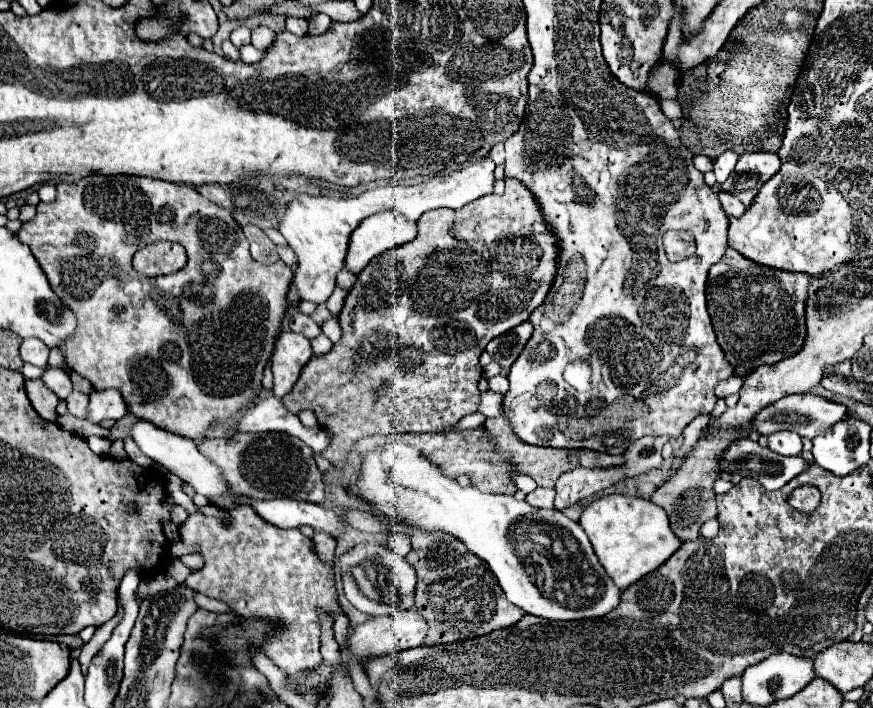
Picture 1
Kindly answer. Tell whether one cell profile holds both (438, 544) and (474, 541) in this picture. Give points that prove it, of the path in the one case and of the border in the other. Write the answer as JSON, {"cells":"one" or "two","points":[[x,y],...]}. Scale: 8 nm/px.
{"cells":"two","points":[[416,528],[418,531],[438,532],[454,536],[457,540],[460,540],[460,543],[464,544],[464,547],[472,555],[483,560],[488,566]]}

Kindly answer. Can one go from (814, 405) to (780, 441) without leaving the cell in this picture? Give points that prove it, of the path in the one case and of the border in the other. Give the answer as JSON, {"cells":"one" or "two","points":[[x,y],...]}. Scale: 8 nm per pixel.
{"cells":"two","points":[[768,437],[771,434],[774,434],[775,432],[793,431],[797,432],[797,434],[799,434],[799,436],[801,436],[802,439]]}

